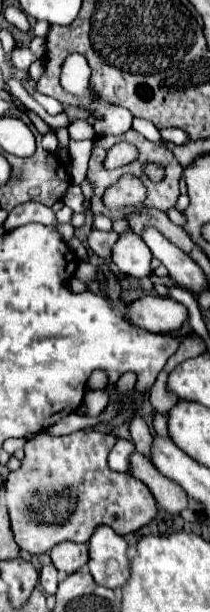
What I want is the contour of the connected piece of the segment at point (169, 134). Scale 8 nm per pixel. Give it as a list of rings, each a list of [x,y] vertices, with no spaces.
[[[165,128],[165,130],[161,130],[161,136],[165,140],[171,140],[177,146],[183,146],[183,144],[187,144],[191,140],[189,134],[185,130],[181,130],[181,128]]]

